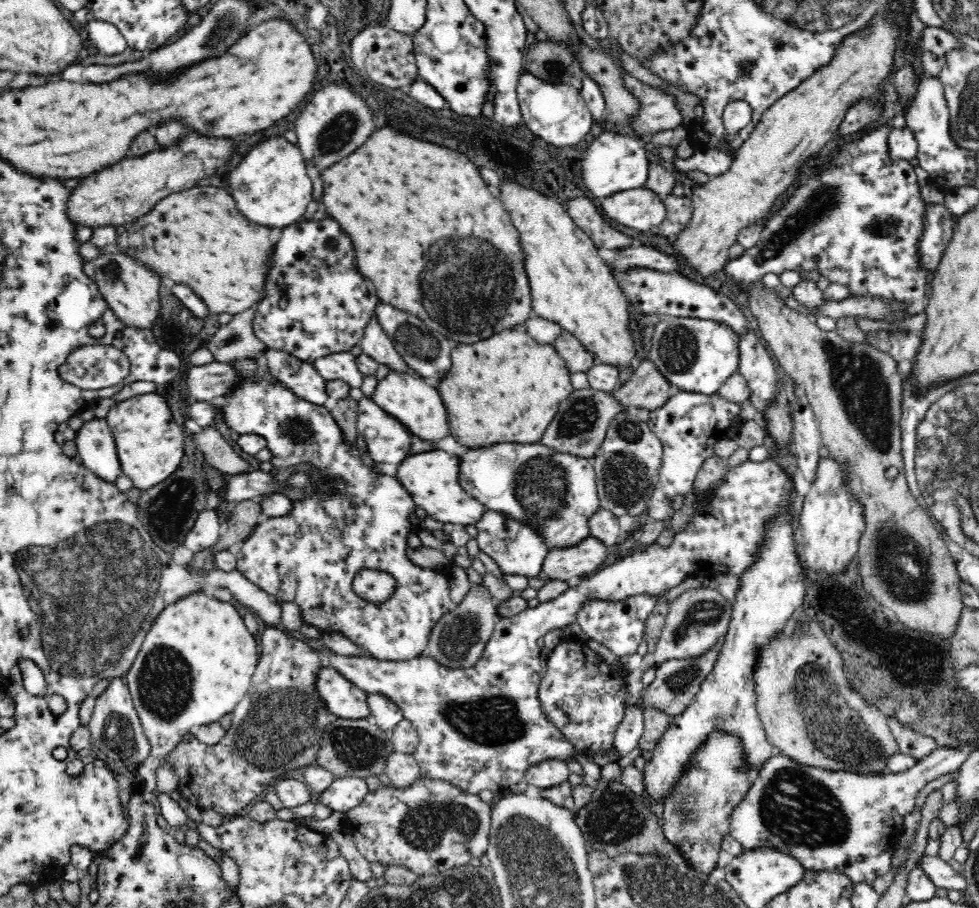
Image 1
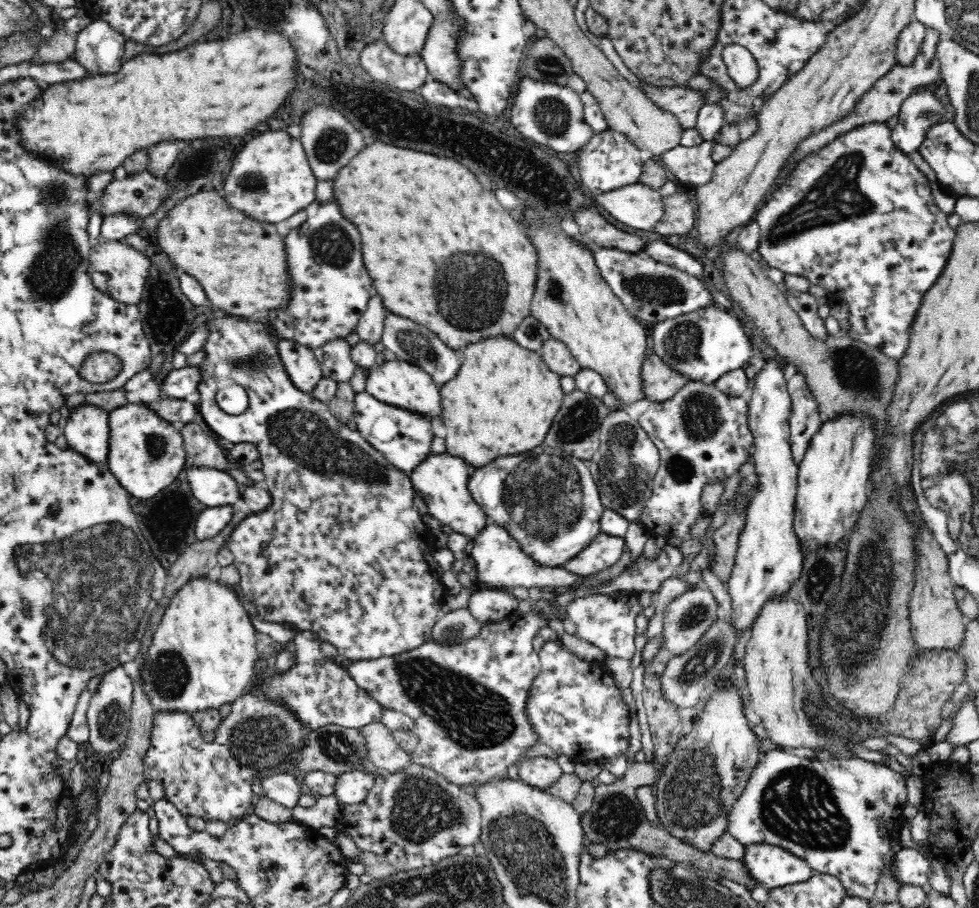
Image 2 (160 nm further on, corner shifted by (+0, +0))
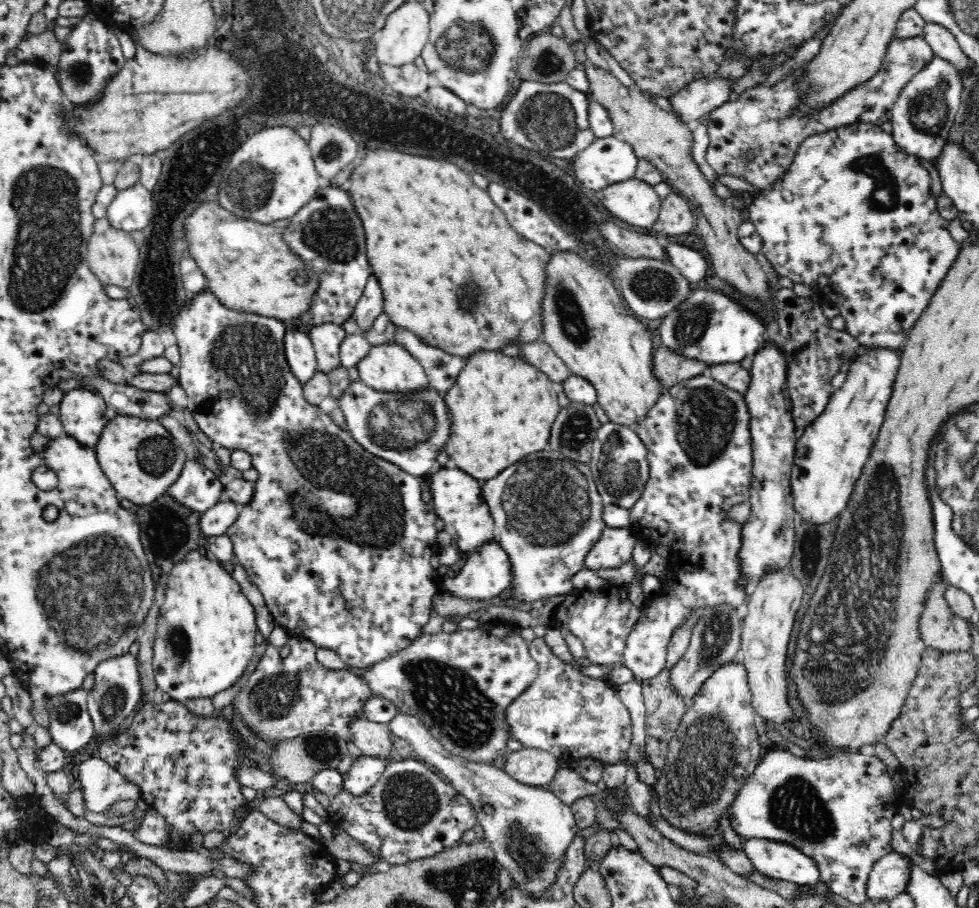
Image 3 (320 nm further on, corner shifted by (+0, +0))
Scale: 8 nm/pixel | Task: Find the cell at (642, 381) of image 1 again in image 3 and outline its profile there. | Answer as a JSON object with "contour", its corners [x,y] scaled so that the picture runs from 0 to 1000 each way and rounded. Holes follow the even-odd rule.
{"contour":[[[681,381],[670,383],[668,391],[668,412],[678,428],[688,425],[692,421],[717,413],[723,402],[716,398],[691,390]]]}

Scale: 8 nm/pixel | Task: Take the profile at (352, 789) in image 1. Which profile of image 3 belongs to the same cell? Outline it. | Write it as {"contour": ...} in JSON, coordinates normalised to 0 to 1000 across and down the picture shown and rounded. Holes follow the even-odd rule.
{"contour":[[[370,831],[360,837],[358,848],[350,852],[351,869],[362,877],[376,872],[388,858],[400,836]]]}

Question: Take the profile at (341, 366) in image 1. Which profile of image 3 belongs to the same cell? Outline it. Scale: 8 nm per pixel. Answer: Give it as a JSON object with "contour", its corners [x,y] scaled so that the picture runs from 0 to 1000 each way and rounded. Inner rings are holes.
{"contour":[[[331,355],[331,357],[317,360],[313,365],[322,383],[324,409],[335,411],[348,402],[345,383],[349,372],[354,368],[349,358]]]}

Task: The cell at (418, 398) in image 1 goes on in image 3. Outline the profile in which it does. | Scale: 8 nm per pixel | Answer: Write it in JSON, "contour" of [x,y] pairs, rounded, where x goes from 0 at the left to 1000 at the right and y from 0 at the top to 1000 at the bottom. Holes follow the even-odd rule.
{"contour":[[[403,376],[379,380],[376,390],[362,404],[366,409],[367,419],[381,427],[392,432],[423,432],[438,425],[438,415],[425,394],[411,380]]]}

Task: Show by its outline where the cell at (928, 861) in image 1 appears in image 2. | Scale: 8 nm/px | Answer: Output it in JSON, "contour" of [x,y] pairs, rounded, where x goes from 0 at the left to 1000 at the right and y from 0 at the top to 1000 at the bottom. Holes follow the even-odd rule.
{"contour":[[[920,934],[911,943],[911,949],[901,956],[901,961],[907,959],[917,975],[934,975],[948,977],[948,960],[950,949],[936,935]]]}

